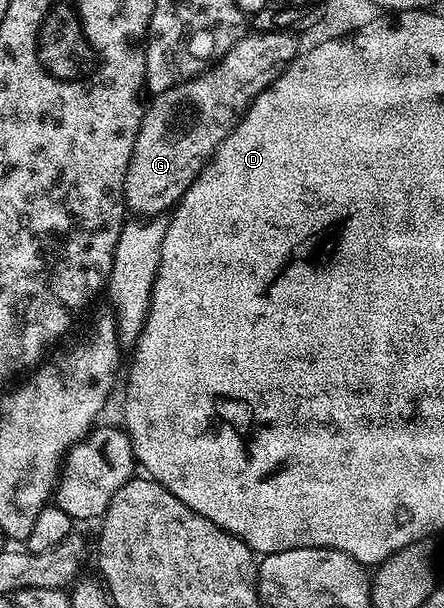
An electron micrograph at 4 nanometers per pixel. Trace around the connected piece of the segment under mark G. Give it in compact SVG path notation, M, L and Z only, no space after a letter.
M259 31L258 33L248 33L244 35L241 41L237 41L237 45L233 45L229 48L221 58L216 59L215 62L210 64L207 70L203 71L201 74L193 76L192 79L187 79L184 83L179 83L176 87L170 87L169 89L158 92L158 94L152 98L155 100L153 100L152 103L148 102L146 104L139 131L135 134L133 153L129 157L129 165L127 166L125 181L123 182L123 201L126 210L130 212L130 214L132 211L132 213L135 214L132 216L135 217L159 217L163 215L161 214L162 211L164 211L164 213L170 212L175 204L178 203L180 197L187 192L191 182L199 176L199 170L202 169L203 164L210 159L211 154L219 148L221 141L225 141L225 137L229 137L231 130L239 124L243 112L250 107L251 102L253 102L277 76L282 75L283 70L292 63L295 56L298 54L300 54L299 41L291 31Z

